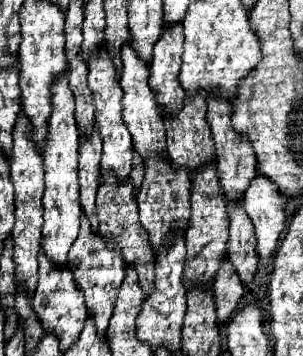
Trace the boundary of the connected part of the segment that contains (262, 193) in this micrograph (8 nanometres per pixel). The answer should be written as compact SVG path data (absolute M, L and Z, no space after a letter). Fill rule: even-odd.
M257 175L245 191L243 207L255 227L257 255L265 261L275 255L285 229L285 203L287 199L283 195L279 197L277 187L261 175Z

